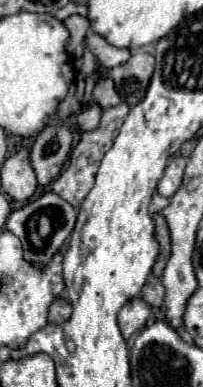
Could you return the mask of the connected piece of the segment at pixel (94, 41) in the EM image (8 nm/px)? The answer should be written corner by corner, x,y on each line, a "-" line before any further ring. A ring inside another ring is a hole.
87,32
85,36
85,44
91,48
91,52
95,54
95,58
99,60
99,64
107,70
125,64
131,58
131,50
127,48
115,48
113,44
109,44
103,36
99,36
97,32

